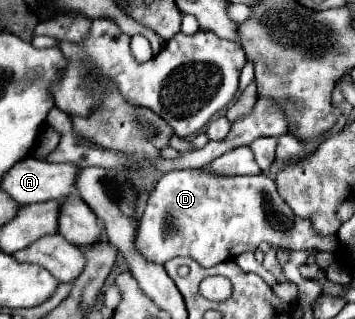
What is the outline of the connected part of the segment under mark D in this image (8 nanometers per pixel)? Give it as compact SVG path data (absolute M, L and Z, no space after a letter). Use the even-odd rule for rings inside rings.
M183 169L165 173L147 199L145 213L139 221L135 247L153 263L165 263L173 257L191 257L203 267L235 259L243 251L255 251L261 241L275 247L339 249L337 235L315 235L307 219L299 219L279 197L275 181L267 175L245 175L219 179L199 169Z

